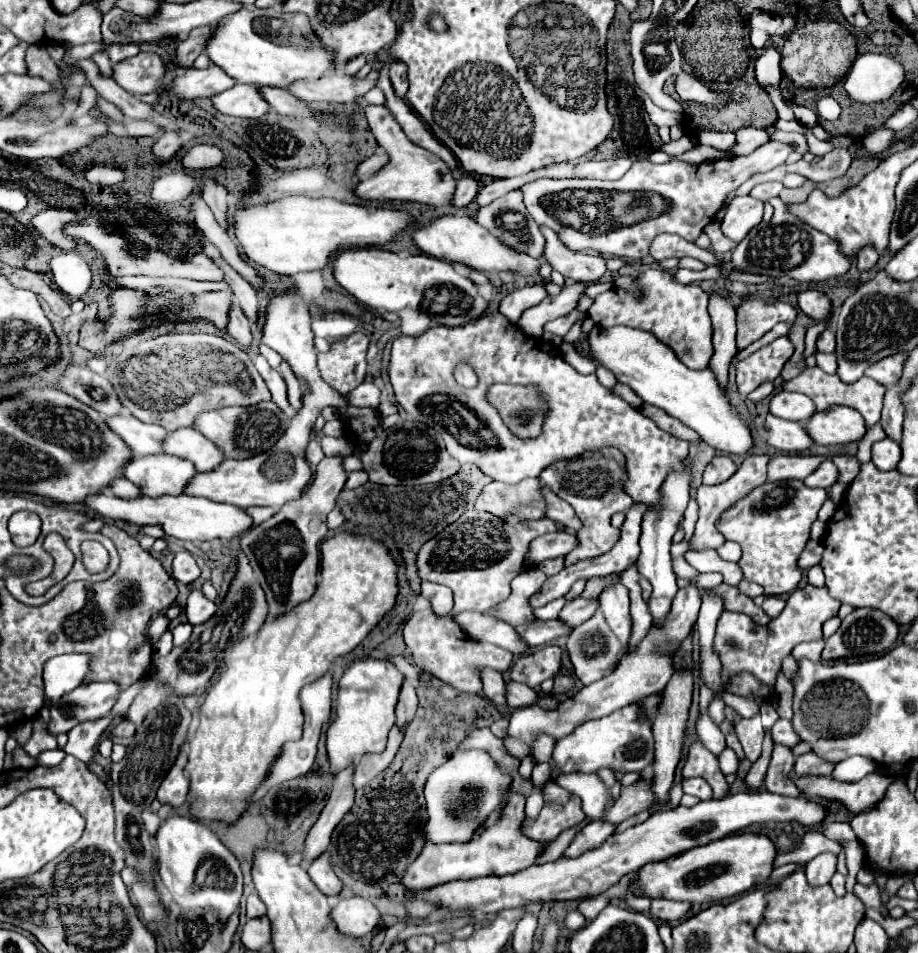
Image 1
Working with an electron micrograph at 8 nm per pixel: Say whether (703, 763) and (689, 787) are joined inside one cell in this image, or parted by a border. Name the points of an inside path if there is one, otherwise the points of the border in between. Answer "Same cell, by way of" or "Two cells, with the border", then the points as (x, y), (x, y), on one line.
Two cells, with the border (681, 779), (691, 777), (704, 778), (711, 787), (711, 799)

